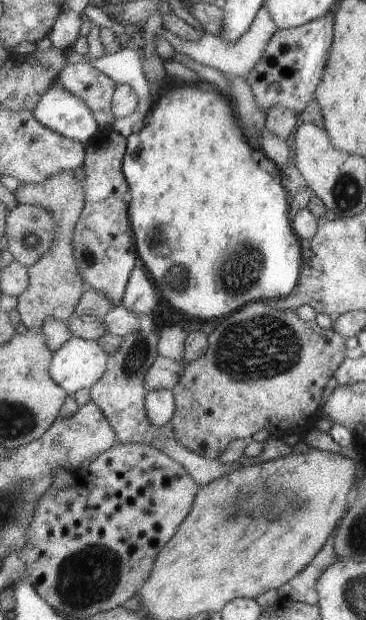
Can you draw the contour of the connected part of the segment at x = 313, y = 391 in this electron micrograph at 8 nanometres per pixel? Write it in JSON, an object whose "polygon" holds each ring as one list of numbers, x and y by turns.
{"polygon":[[251,302,245,305,245,310,237,310,234,313,228,315,229,318,224,317,221,322,221,326,211,333,209,348,207,352,203,354,199,360,187,363,187,368,183,373,181,382,174,388,177,410,173,414,173,418,161,426,159,434,165,436,165,438,173,438,177,440,178,444,181,444,184,448,187,448,191,452,203,456,203,458,215,458,219,459,219,456,227,450,227,446,233,441,239,439,251,438,253,434,261,430,266,430,272,437,286,437,287,434,300,434,304,435,310,431,316,425,316,420,319,415,319,406,321,406,321,400,323,400,323,392,329,384,331,377,335,376,337,368,346,361,347,358,347,346,345,346,346,338,343,334,339,334,334,328,325,329,321,328,315,321,301,320,299,314,292,310,279,310,275,308,273,303,270,302]]}

